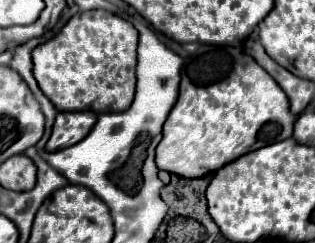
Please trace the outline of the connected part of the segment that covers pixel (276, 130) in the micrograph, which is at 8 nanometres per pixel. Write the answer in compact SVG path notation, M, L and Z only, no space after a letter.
M216 46L186 62L182 70L180 96L164 122L164 138L156 148L156 166L184 178L200 178L256 148L290 138L292 126L294 118L288 110L288 98L274 82L274 78L244 50Z

